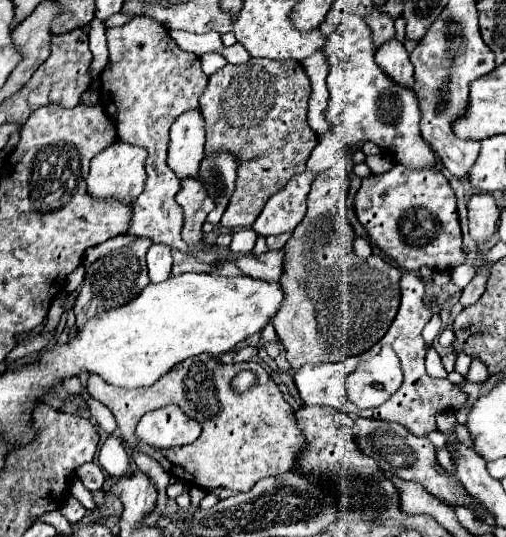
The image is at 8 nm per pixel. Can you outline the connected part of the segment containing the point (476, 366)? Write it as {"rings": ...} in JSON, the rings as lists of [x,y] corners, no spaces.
{"rings":[[[473,359],[471,369],[469,369],[469,373],[467,373],[467,379],[473,381],[473,383],[485,383],[485,381],[489,379],[487,367],[483,367],[483,363],[479,363],[477,359]]]}

